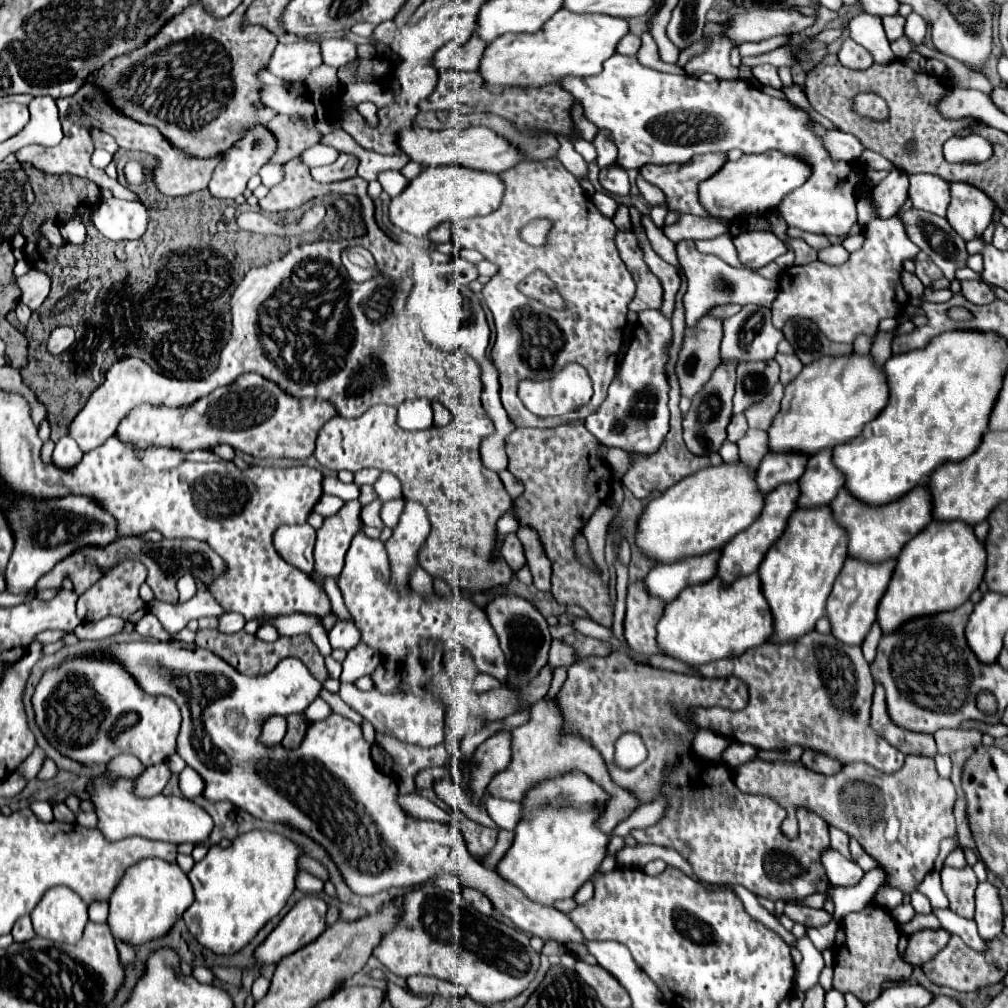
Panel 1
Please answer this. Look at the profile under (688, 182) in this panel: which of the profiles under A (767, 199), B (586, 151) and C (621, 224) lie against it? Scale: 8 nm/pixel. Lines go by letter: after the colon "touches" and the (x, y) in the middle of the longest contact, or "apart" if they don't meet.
A: touches (705, 180)
B: apart
C: apart

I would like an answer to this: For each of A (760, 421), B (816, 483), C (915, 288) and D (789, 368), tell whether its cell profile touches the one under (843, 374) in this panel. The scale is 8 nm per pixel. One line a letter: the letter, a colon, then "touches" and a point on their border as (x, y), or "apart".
A: touches (778, 411)
B: touches (818, 451)
C: apart
D: touches (795, 378)

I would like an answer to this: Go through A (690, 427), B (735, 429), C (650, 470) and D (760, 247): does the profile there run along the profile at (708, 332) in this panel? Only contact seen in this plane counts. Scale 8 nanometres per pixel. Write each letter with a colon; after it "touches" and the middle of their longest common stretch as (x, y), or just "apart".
A: touches (707, 380)
B: apart
C: touches (676, 374)
D: apart

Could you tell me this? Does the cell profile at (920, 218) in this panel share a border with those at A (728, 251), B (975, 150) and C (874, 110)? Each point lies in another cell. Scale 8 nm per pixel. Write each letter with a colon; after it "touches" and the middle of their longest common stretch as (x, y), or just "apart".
A: apart
B: apart
C: apart

